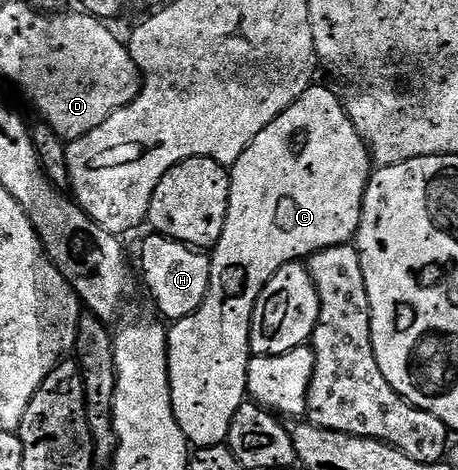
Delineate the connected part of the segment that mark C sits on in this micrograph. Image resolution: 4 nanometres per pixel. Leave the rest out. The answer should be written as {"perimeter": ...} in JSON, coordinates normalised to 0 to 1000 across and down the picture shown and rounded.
{"perimeter":[[[681,179],[679,187],[662,196],[657,211],[648,211],[631,230],[614,236],[614,245],[605,245],[605,253],[596,253],[596,262],[587,262],[587,270],[579,270],[579,279],[570,279],[570,287],[561,287],[561,296],[552,296],[552,304],[544,304],[544,313],[535,313],[526,338],[517,338],[517,347],[502,353],[504,404],[500,406],[500,440],[491,457],[491,483],[483,509],[456,538],[461,551],[461,621],[448,628],[439,653],[430,653],[430,662],[421,670],[380,685],[365,702],[369,832],[378,849],[378,883],[386,883],[386,900],[395,909],[395,917],[404,917],[410,949],[426,955],[489,945],[500,926],[500,909],[509,900],[509,883],[517,883],[517,866],[526,866],[533,853],[541,851],[539,791],[552,757],[548,747],[548,681],[552,679],[557,647],[579,611],[579,602],[587,602],[587,594],[596,594],[596,585],[605,585],[605,577],[614,577],[614,568],[622,568],[631,560],[659,557],[710,526],[769,519],[777,496],[784,491],[797,406],[801,404],[801,391],[810,387],[814,366],[810,326],[788,296],[779,270],[771,270],[766,247],[758,240],[745,206],[740,215],[738,202],[727,191],[712,189],[710,183],[697,179]]]}

